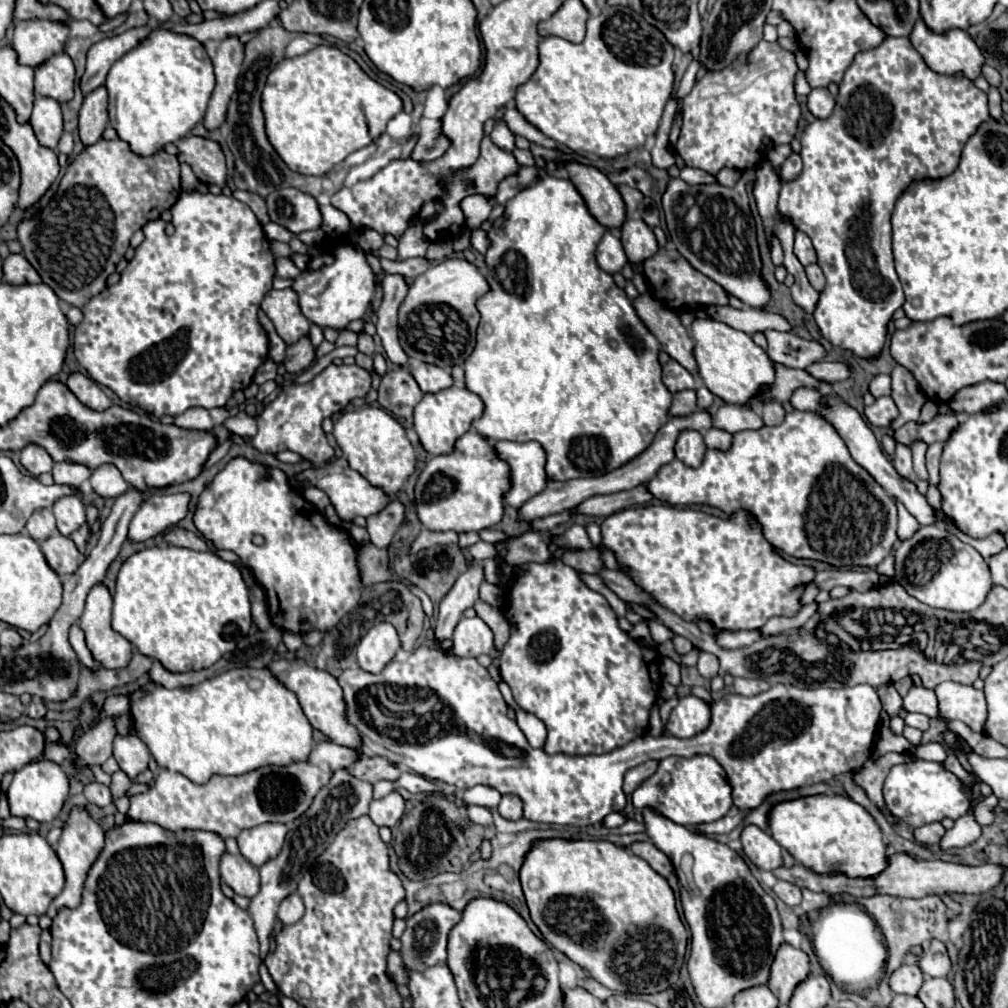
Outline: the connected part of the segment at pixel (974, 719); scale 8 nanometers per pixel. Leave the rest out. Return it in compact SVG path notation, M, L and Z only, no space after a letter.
M954 681L938 685L934 691L938 695L940 713L944 717L960 719L972 731L984 733L984 723L986 723L986 715L988 715L984 691L974 691L972 687L958 685Z

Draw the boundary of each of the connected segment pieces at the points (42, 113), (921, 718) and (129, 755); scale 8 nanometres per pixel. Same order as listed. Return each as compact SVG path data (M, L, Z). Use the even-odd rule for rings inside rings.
M34 97L34 109L30 115L30 125L34 127L34 133L38 141L50 149L58 145L60 135L64 133L62 127L62 113L60 113L60 103L52 97Z
M908 713L908 717L904 721L906 721L906 725L916 727L916 729L922 729L922 731L927 730L930 726L929 717L922 715L922 713Z
M118 735L114 739L114 757L120 765L120 769L134 779L138 773L148 769L150 751L148 747L136 737L136 735Z

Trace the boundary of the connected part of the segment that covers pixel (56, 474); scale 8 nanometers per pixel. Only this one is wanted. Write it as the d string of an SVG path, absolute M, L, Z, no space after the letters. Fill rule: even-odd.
M62 461L62 463L54 463L52 469L52 477L56 483L68 483L68 485L86 485L86 481L90 479L92 471L86 465L78 465L72 461Z

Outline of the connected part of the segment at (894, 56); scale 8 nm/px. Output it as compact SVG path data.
M886 37L886 41L878 47L878 49L870 49L870 51L862 51L854 57L852 65L846 69L844 79L840 81L840 97L836 97L836 105L832 111L832 117L828 119L816 119L814 123L810 123L802 137L802 149L800 149L800 157L802 157L802 173L800 177L796 177L790 183L784 183L780 189L780 199L778 199L778 213L786 213L786 217L790 217L790 221L794 221L794 227L804 231L810 239L812 245L818 253L818 265L826 277L826 289L820 293L820 301L818 307L814 311L814 319L822 331L822 335L832 343L832 345L840 345L842 349L852 351L858 357L864 359L878 359L884 343L886 343L886 333L888 333L888 323L894 315L896 309L900 309L904 305L904 291L902 291L902 283L896 275L894 269L894 257L892 251L892 227L890 227L890 215L894 209L894 201L898 199L898 195L902 193L902 189L906 189L906 185L910 185L910 181L914 181L914 177L946 177L946 173L950 173L950 169L954 169L954 165L958 165L958 153L962 153L962 145L966 145L966 141L970 139L970 133L974 133L974 129L986 121L988 115L988 97L982 89L978 89L968 77L964 77L962 73L954 73L954 75L940 75L936 71L932 71L924 59L920 57L920 53L910 45L908 37Z

